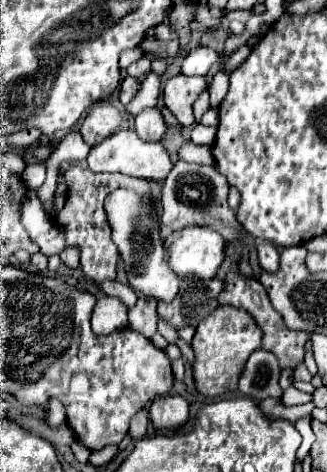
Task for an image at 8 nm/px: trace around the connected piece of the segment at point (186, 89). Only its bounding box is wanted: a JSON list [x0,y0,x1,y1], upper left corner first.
[164,75,206,127]

